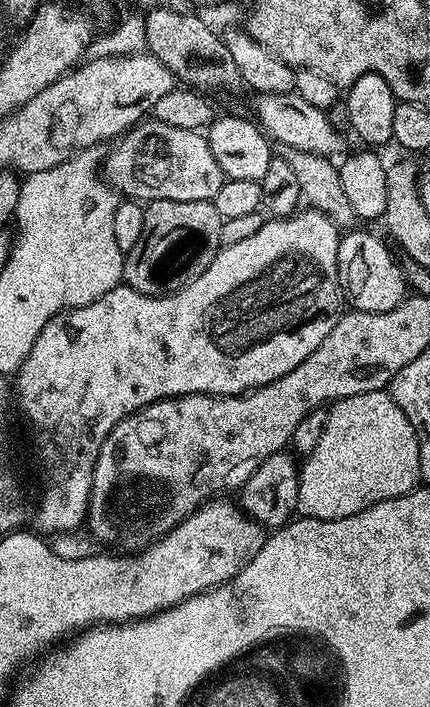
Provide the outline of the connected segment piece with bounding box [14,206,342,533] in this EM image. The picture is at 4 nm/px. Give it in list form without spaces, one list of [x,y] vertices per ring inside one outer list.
[[[308,206],[303,210],[297,210],[291,216],[265,219],[262,230],[234,246],[223,246],[215,253],[210,262],[194,278],[194,282],[183,285],[171,294],[149,294],[139,292],[130,286],[121,286],[102,294],[94,302],[86,306],[68,308],[59,312],[46,326],[42,326],[42,334],[30,346],[30,354],[22,362],[20,369],[14,374],[14,404],[20,407],[28,428],[32,431],[32,444],[36,447],[36,460],[40,463],[40,476],[44,479],[44,485],[40,488],[40,497],[34,504],[35,527],[41,533],[44,532],[72,532],[76,527],[83,525],[88,518],[88,499],[92,489],[92,475],[98,454],[102,450],[102,442],[130,414],[134,414],[139,408],[145,408],[147,404],[153,404],[159,400],[168,400],[171,396],[189,396],[190,394],[202,394],[203,396],[239,396],[242,392],[250,392],[254,388],[261,388],[264,384],[274,382],[282,378],[282,374],[290,374],[294,366],[306,362],[318,346],[326,339],[326,334],[334,330],[336,321],[342,315],[342,293],[340,279],[338,278],[338,246],[340,245],[341,229],[326,214],[316,211]]]

